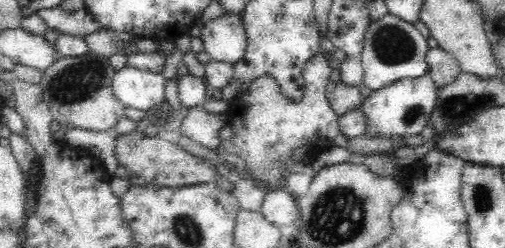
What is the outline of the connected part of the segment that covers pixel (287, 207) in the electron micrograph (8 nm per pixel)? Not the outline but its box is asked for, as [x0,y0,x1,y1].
[261,189,301,227]

